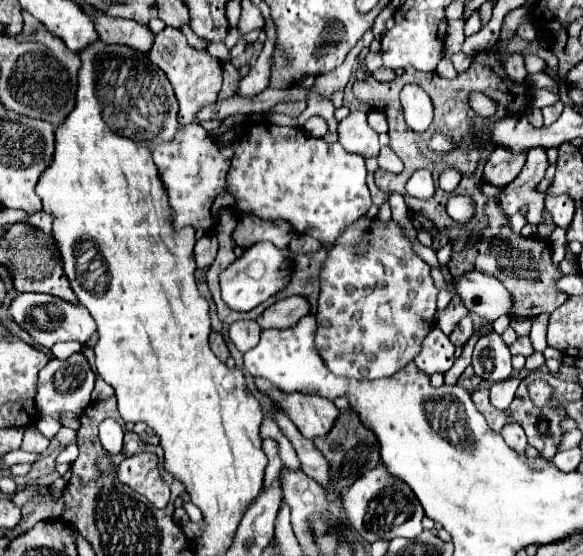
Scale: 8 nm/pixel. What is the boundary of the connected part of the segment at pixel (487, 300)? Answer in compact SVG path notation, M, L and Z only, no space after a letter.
M468 271L454 281L454 291L470 313L480 315L484 321L494 321L506 315L512 297L496 277L488 277L480 271Z

